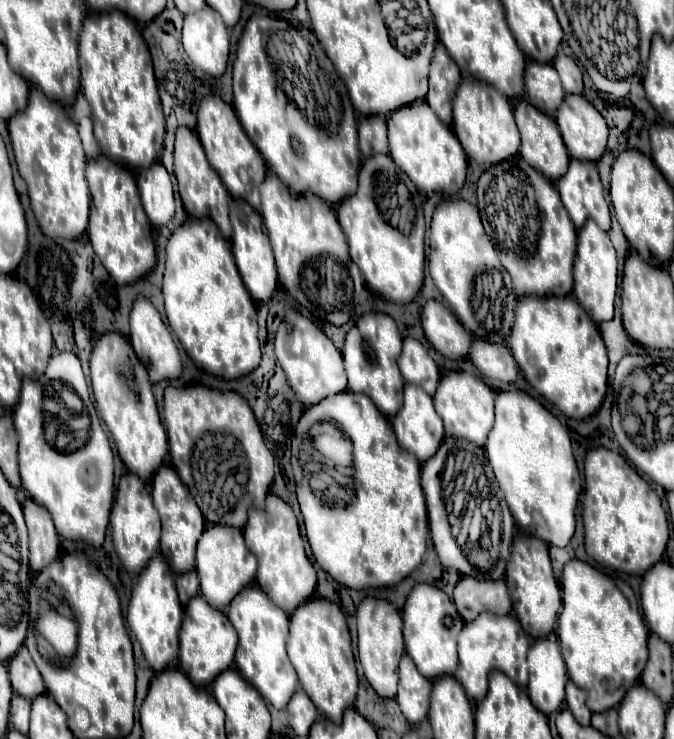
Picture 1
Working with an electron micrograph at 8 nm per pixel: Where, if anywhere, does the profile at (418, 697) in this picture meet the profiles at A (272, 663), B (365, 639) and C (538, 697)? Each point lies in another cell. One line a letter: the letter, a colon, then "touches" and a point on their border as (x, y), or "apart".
A: apart
B: touches (398, 677)
C: apart

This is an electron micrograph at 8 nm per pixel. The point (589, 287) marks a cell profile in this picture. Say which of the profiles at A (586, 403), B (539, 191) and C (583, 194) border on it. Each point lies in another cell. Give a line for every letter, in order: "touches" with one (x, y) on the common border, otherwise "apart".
A: touches (584, 310)
B: touches (573, 263)
C: touches (596, 223)

